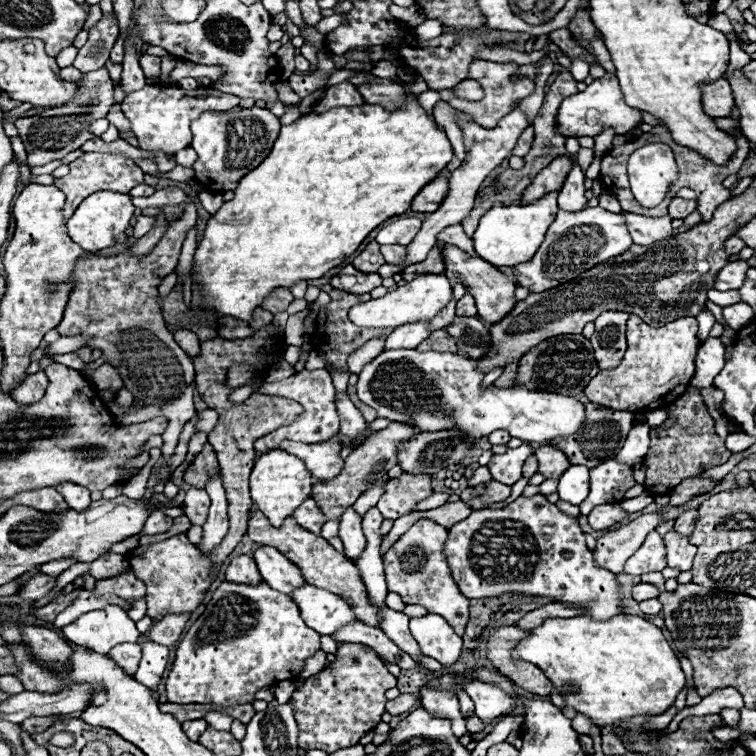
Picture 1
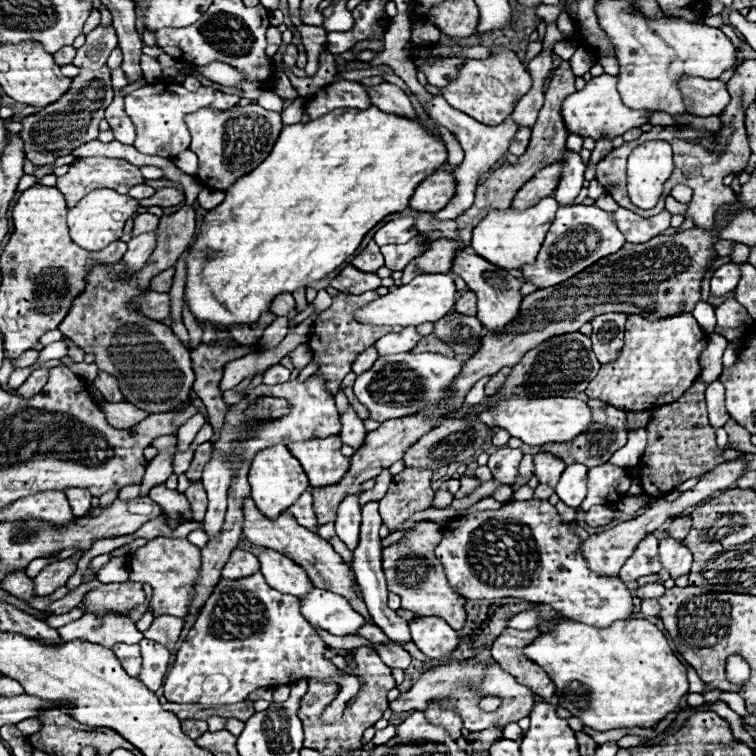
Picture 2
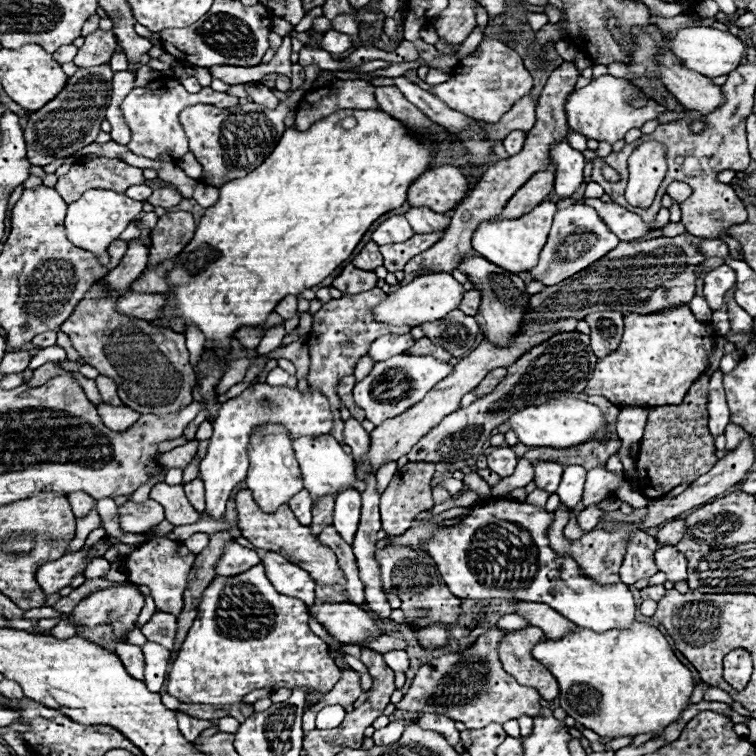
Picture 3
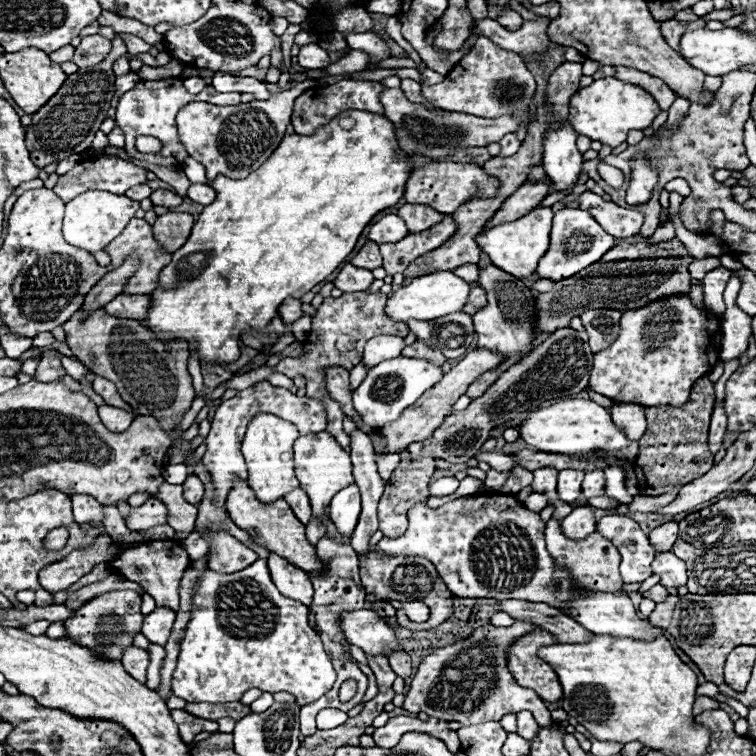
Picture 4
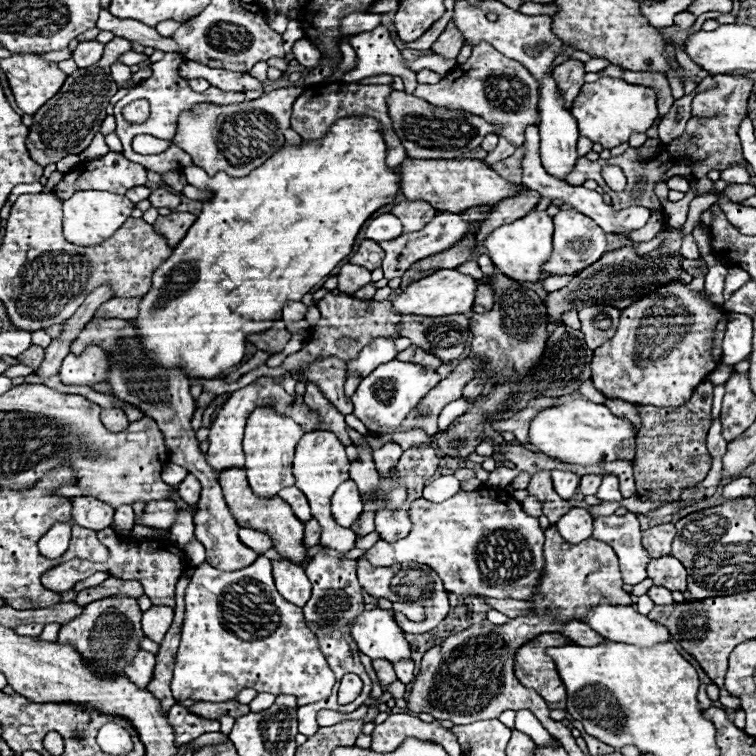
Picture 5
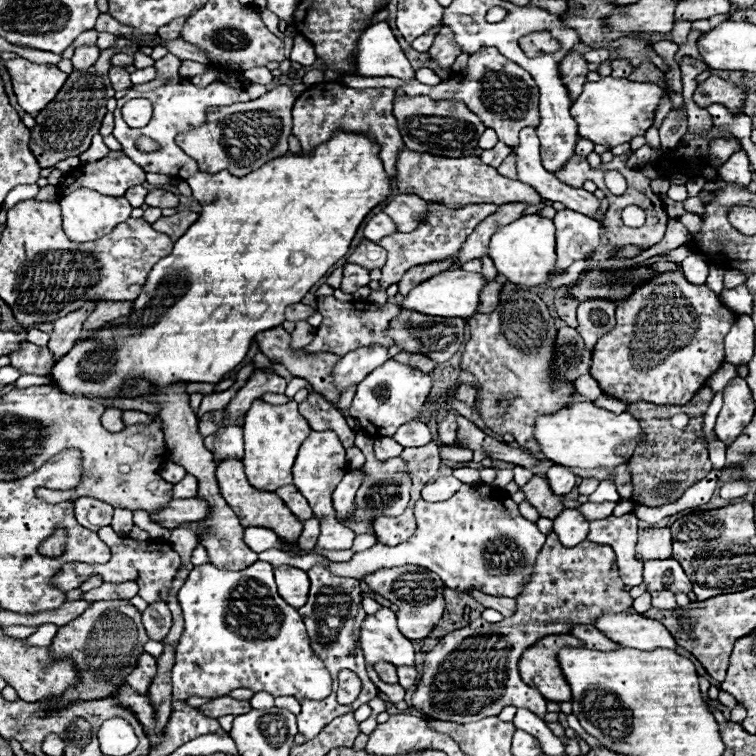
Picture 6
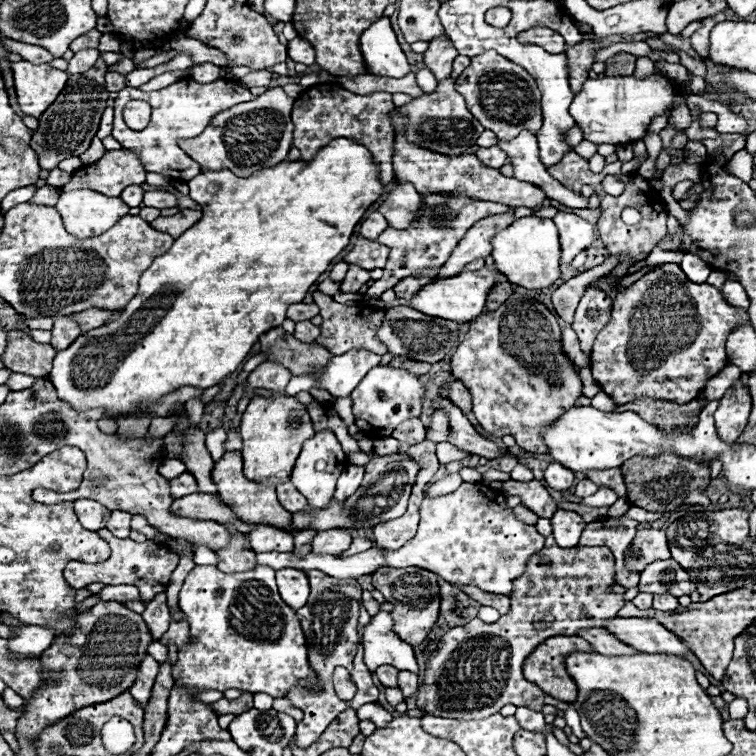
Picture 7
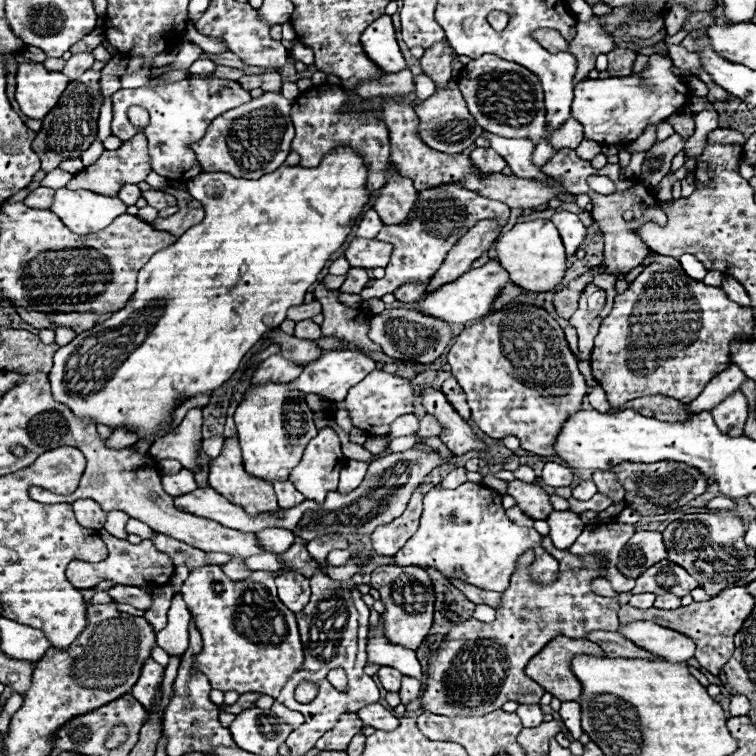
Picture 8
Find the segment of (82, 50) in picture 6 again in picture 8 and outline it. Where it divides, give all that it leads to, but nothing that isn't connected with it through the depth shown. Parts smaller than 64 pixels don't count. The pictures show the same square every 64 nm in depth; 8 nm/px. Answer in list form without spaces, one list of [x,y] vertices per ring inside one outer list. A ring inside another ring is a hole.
[[[80,52],[80,54],[74,54],[68,62],[66,62],[66,66],[64,66],[64,74],[70,78],[70,80],[74,80],[74,78],[78,78],[80,74],[84,74],[86,70],[90,70],[92,68],[92,64],[94,64],[94,54],[92,52]]]

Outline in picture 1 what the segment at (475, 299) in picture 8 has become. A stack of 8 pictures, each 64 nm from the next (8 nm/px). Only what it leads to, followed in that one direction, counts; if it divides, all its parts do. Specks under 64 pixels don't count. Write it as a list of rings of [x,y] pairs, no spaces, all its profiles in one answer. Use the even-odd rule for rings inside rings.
[[[420,274],[412,282],[390,290],[382,298],[372,298],[368,302],[350,308],[350,320],[357,326],[368,328],[396,328],[402,324],[432,320],[448,302],[452,300],[452,286],[444,274]]]

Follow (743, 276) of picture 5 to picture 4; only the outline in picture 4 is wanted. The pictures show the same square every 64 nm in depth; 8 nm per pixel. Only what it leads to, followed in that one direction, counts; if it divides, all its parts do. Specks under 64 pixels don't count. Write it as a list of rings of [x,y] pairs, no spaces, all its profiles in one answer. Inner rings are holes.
[[[732,276],[726,290],[724,290],[724,302],[726,302],[726,312],[724,312],[724,336],[722,336],[722,348],[720,348],[720,360],[732,360],[740,358],[740,354],[746,352],[748,348],[748,336],[752,334],[750,320],[746,312],[742,312],[738,306],[734,306],[734,296],[738,294],[740,280],[738,276]]]

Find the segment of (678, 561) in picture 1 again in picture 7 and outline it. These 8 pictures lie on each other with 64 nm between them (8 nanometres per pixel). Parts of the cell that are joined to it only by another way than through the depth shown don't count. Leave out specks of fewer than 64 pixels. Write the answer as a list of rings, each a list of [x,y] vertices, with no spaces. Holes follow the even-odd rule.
[[[672,558],[656,560],[656,562],[648,564],[640,572],[638,588],[640,588],[640,592],[674,594],[674,596],[692,594],[696,590],[688,572]]]

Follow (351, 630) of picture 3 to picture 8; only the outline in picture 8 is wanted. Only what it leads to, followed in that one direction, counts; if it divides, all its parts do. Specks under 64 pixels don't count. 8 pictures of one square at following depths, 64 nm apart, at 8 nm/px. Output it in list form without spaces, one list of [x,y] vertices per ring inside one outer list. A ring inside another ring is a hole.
[[[378,620],[376,630],[368,632],[368,662],[370,664],[378,664],[378,666],[390,666],[400,670],[406,676],[414,676],[414,678],[422,678],[422,670],[420,670],[420,662],[416,660],[414,650],[410,648],[402,648],[396,644],[390,644],[386,640],[384,634],[384,620]]]

